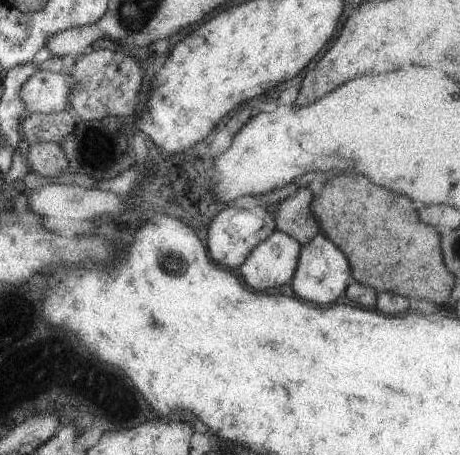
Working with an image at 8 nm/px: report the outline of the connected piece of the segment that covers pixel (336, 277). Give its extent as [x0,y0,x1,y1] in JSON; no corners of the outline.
[291,232,351,304]

